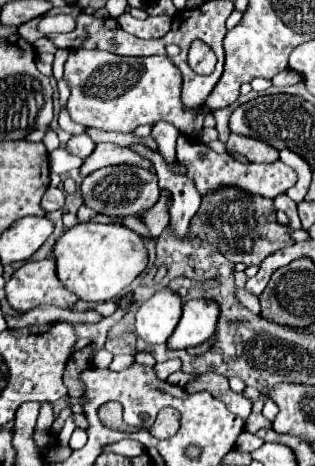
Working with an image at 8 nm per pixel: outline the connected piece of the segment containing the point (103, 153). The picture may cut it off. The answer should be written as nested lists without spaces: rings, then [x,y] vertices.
[[[98,144],[94,154],[86,158],[84,166],[80,168],[80,176],[84,178],[86,174],[104,168],[104,166],[116,166],[116,164],[130,164],[130,166],[142,166],[142,168],[152,168],[152,162],[140,154],[136,154],[132,148],[126,146],[116,146],[116,144]]]

